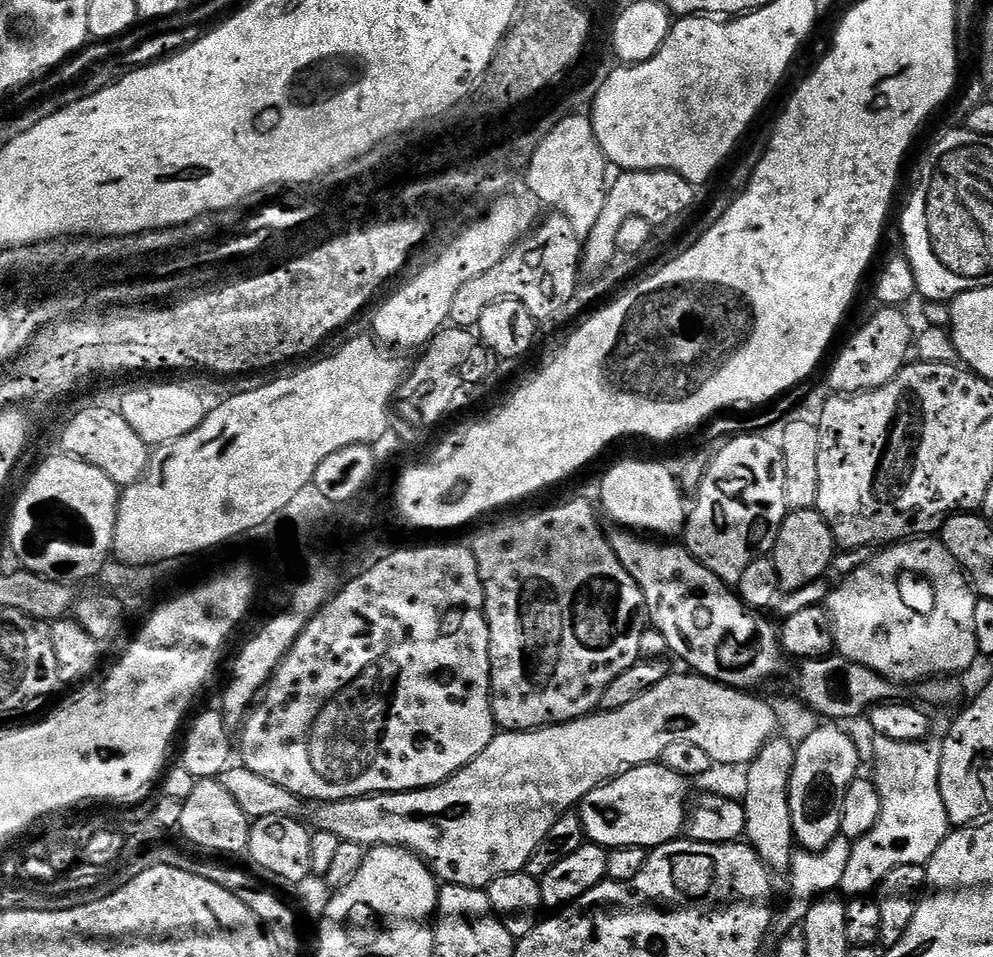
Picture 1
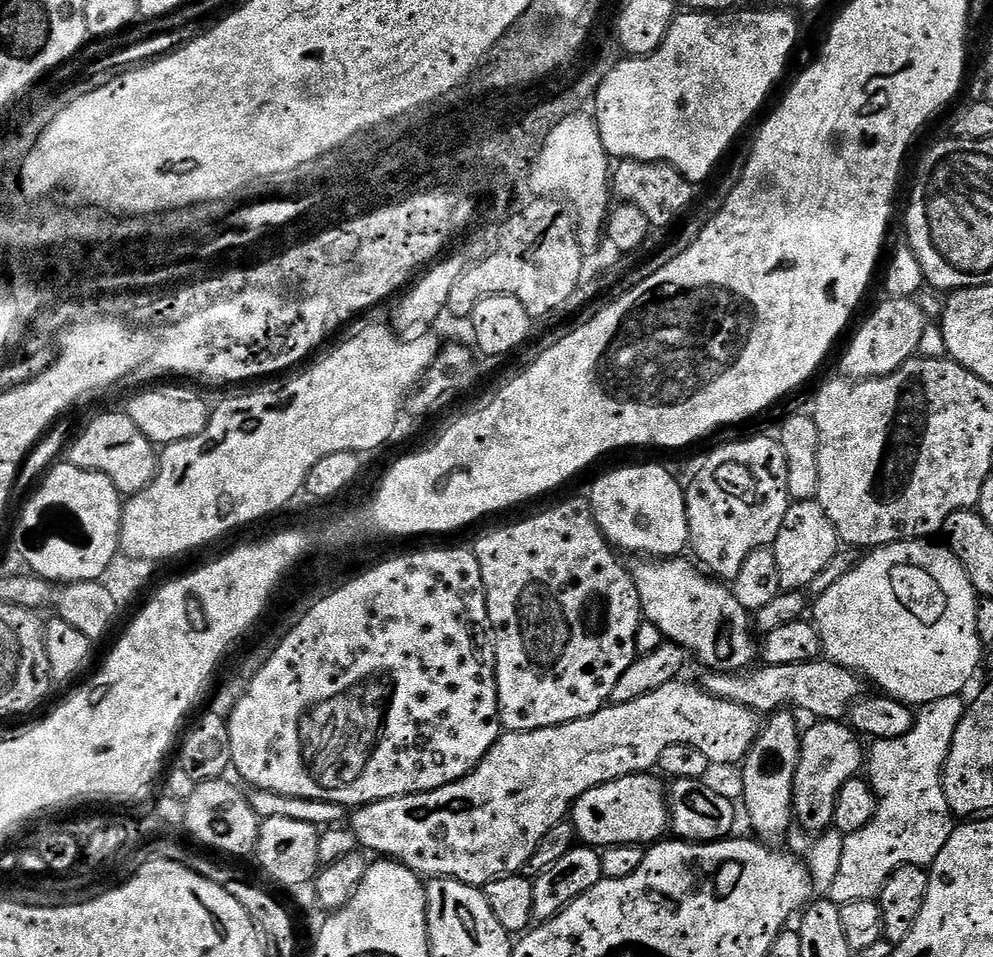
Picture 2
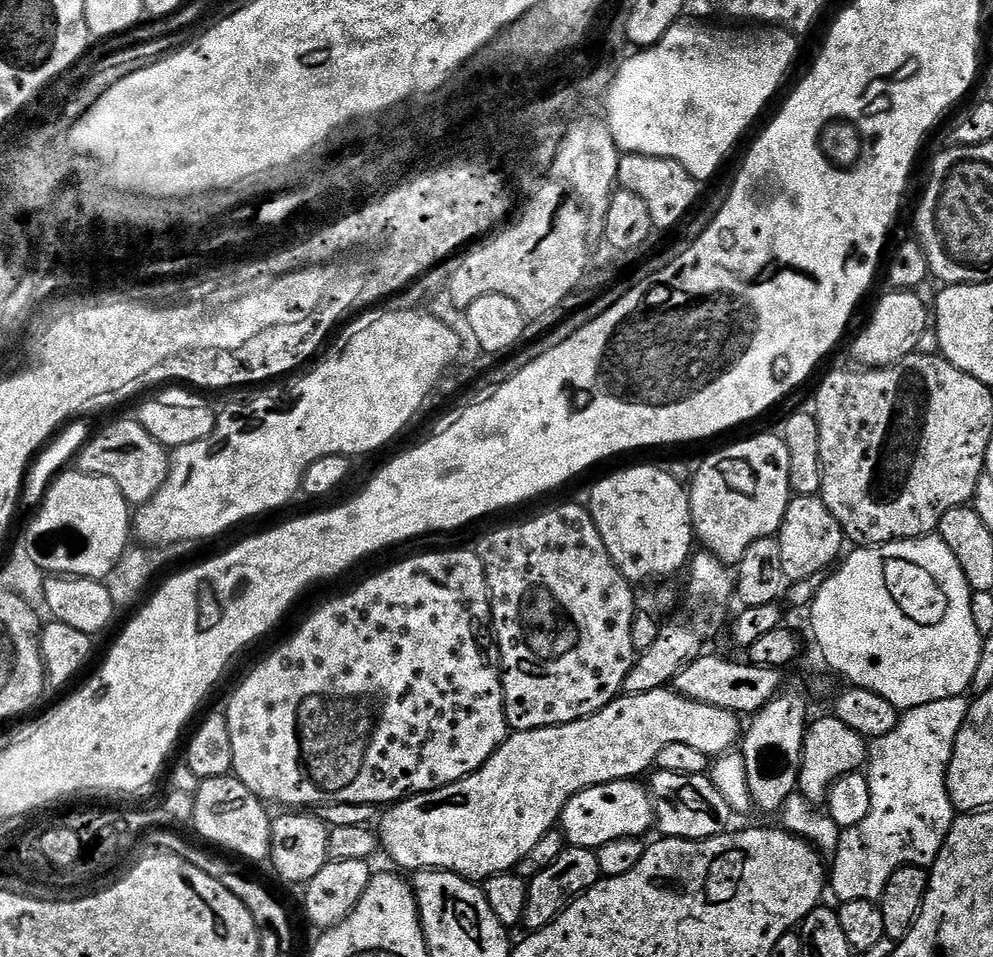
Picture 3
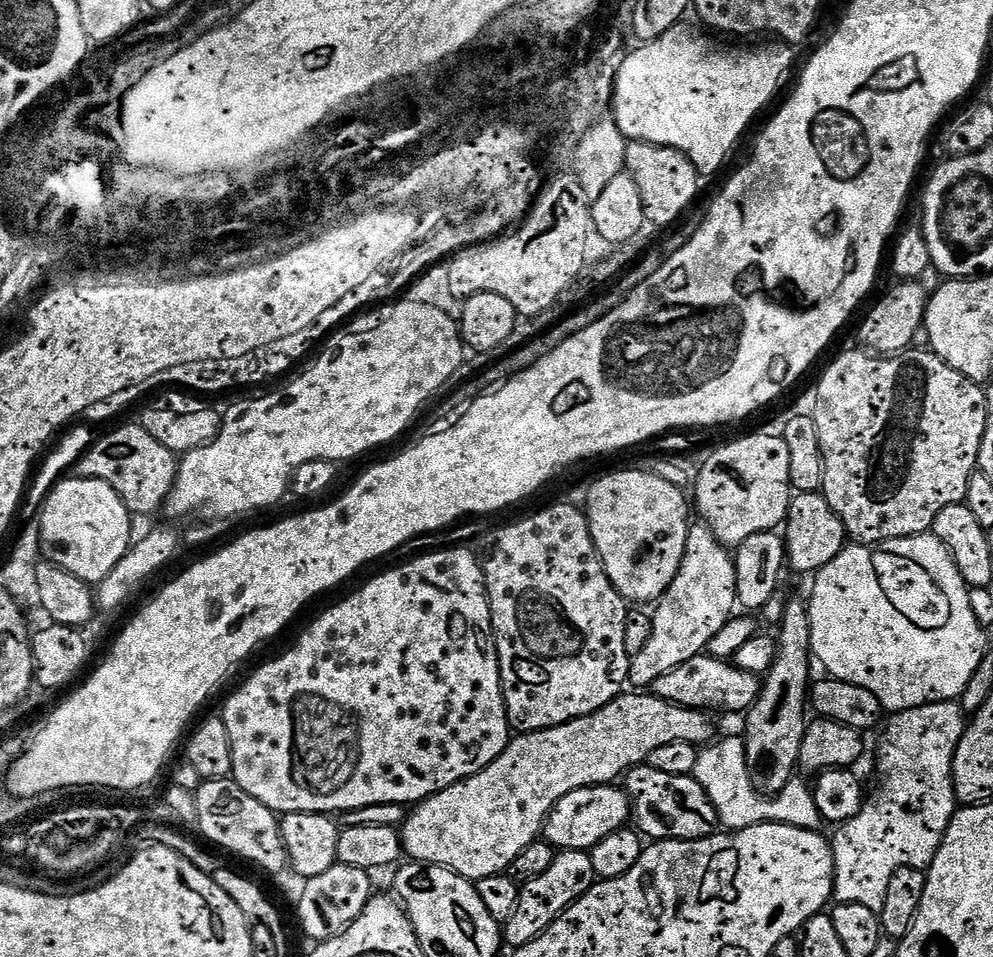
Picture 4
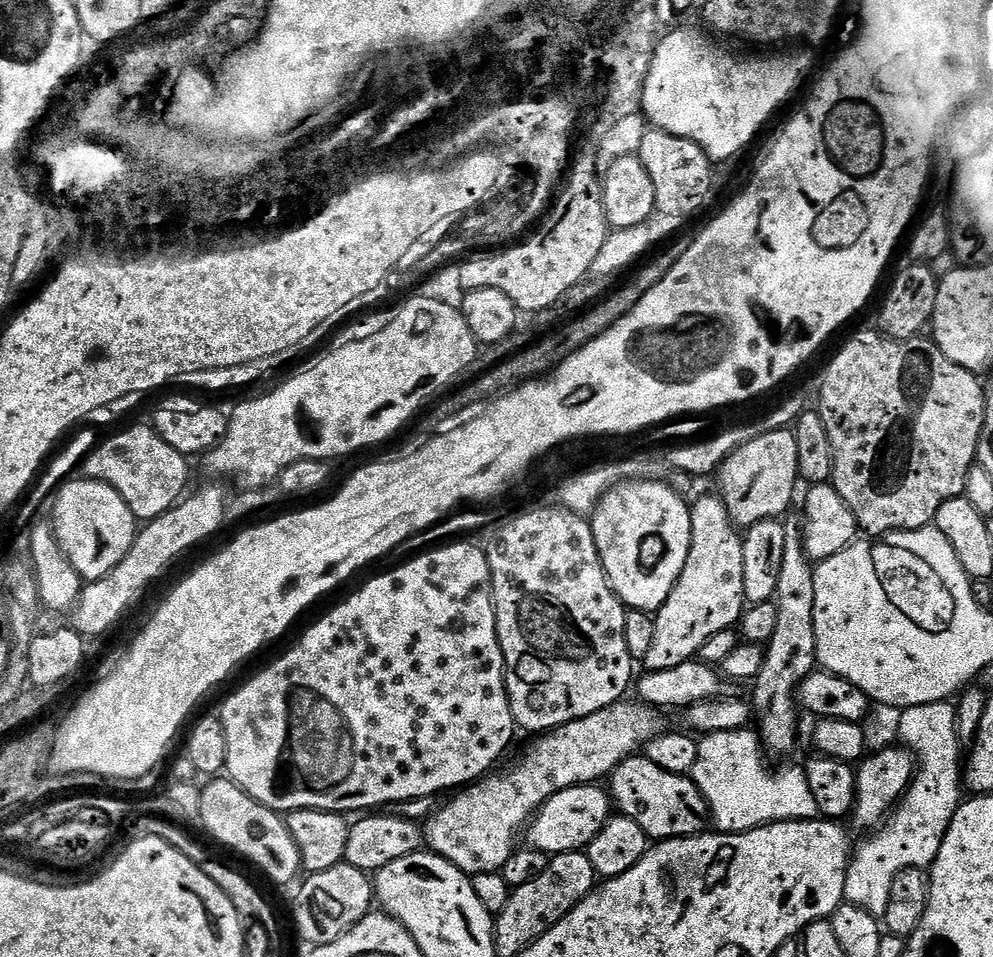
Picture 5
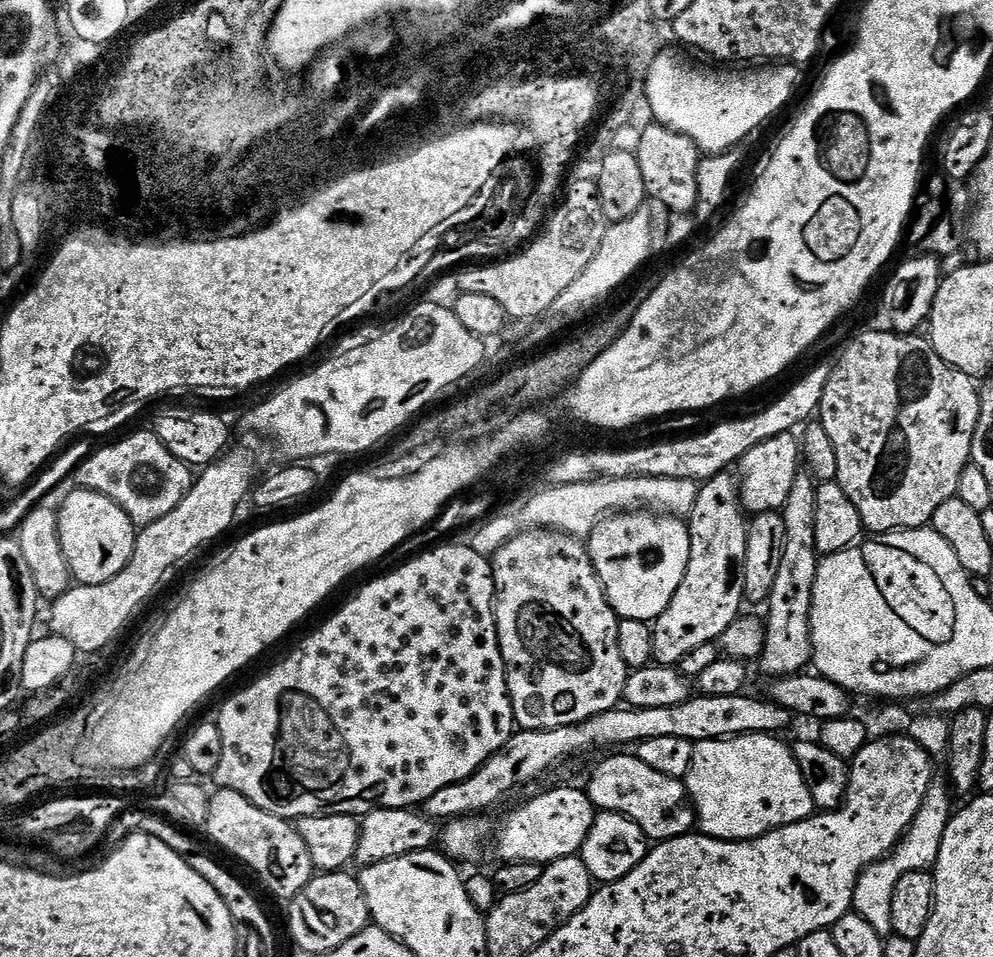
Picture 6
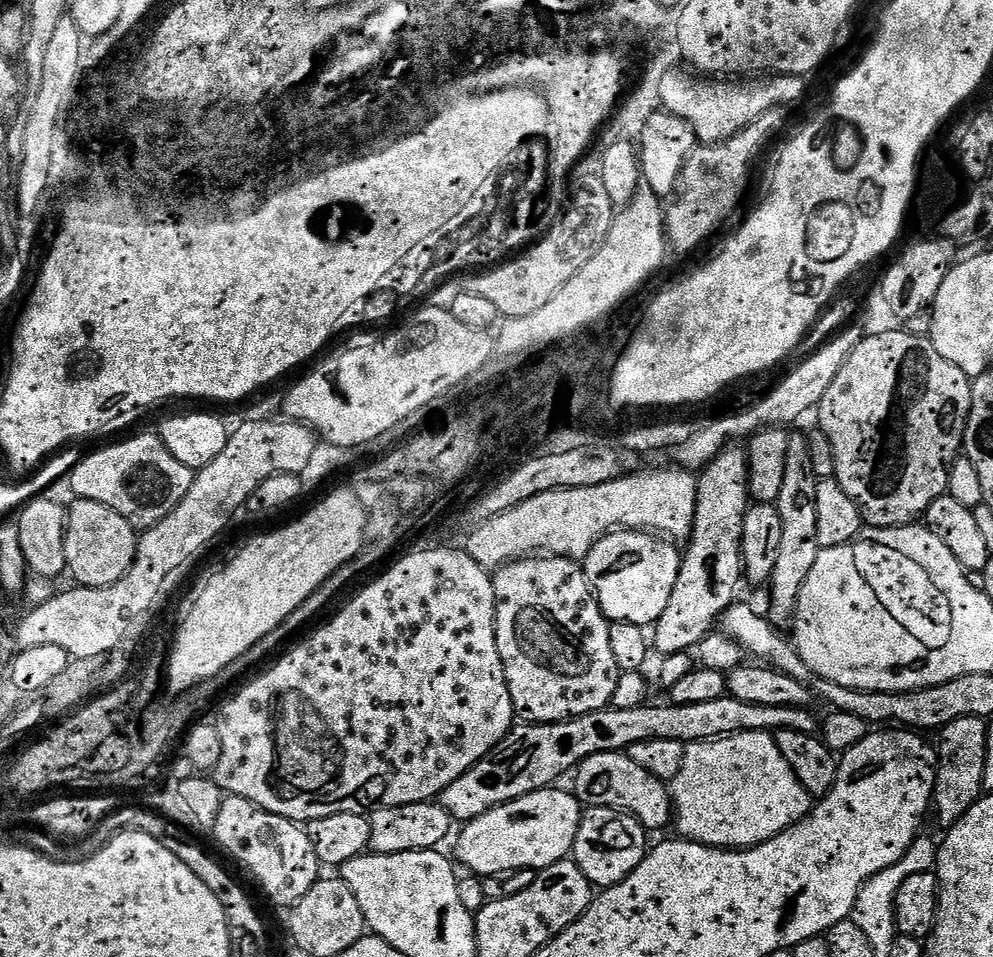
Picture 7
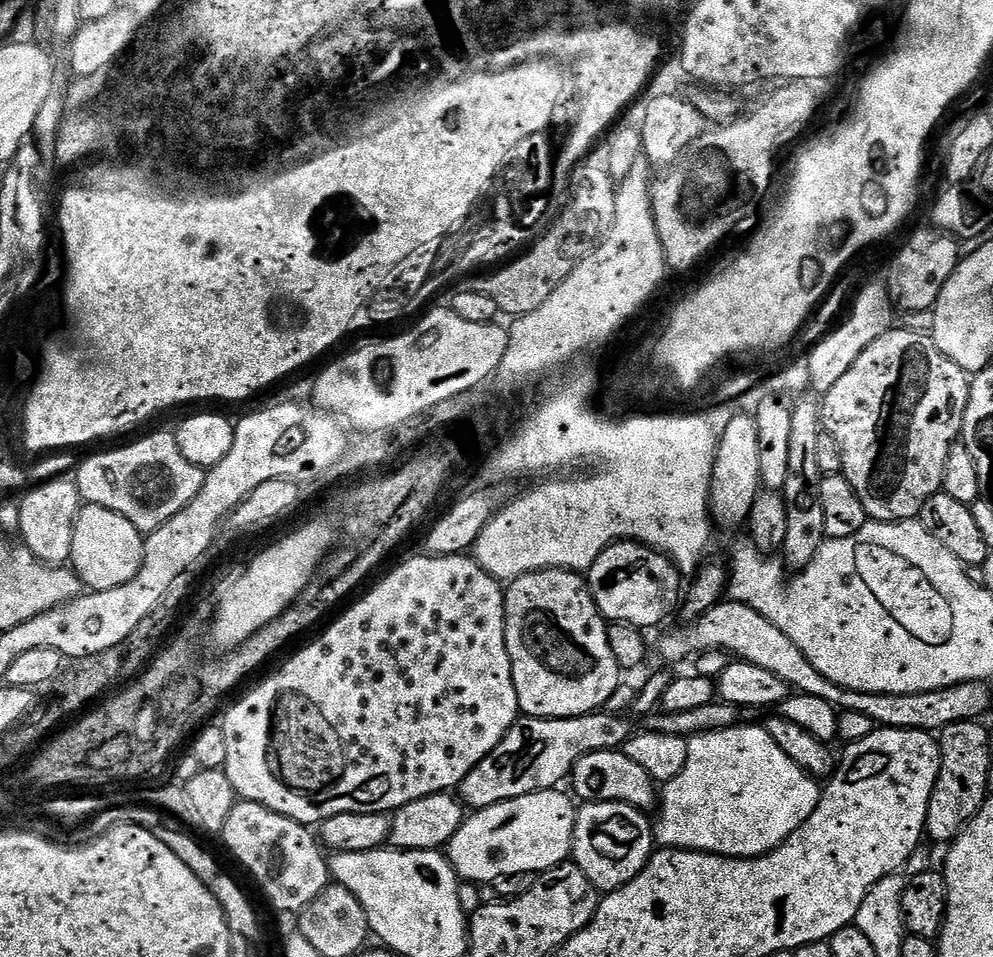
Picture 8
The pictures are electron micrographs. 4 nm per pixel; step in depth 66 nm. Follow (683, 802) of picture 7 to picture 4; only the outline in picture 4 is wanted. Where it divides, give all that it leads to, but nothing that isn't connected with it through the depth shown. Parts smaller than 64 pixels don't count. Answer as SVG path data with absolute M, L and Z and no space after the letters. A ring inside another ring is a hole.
M736 735L718 740L699 749L700 757L696 763L694 775L702 790L706 790L710 802L714 802L714 810L718 810L718 818L725 829L749 828L755 824L769 822L789 824L799 828L819 829L821 827L822 821L816 805L816 797L809 785L807 788L800 778L793 778L781 792L775 794L759 792L752 784L748 773L743 739Z

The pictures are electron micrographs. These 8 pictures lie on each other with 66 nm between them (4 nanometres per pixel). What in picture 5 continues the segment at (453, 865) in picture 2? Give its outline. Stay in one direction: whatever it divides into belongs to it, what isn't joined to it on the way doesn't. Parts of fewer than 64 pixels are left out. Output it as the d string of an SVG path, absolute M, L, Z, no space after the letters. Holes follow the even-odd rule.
M621 702L611 704L609 708L598 710L581 720L575 720L564 725L563 728L553 728L551 732L541 735L537 744L532 744L524 752L524 757L513 768L505 770L501 776L488 774L475 781L471 786L457 791L449 804L435 809L428 817L422 828L422 836L427 847L436 855L446 858L458 870L462 870L469 877L483 872L500 872L504 864L512 856L517 847L516 835L525 831L526 825L554 794L579 784L596 784L600 779L611 777L612 771L623 760L630 758L649 744L655 736L665 731L666 725L661 709L641 702Z

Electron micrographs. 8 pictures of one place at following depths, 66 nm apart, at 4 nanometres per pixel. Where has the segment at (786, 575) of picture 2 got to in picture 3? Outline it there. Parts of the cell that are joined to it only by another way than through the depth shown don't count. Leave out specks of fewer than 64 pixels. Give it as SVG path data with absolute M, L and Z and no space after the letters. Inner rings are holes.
M793 495L789 499L778 539L782 550L782 570L785 581L788 582L810 578L819 572L827 573L841 559L845 551L844 544L846 545L842 526L838 526L838 518L830 514L826 502L819 495Z

